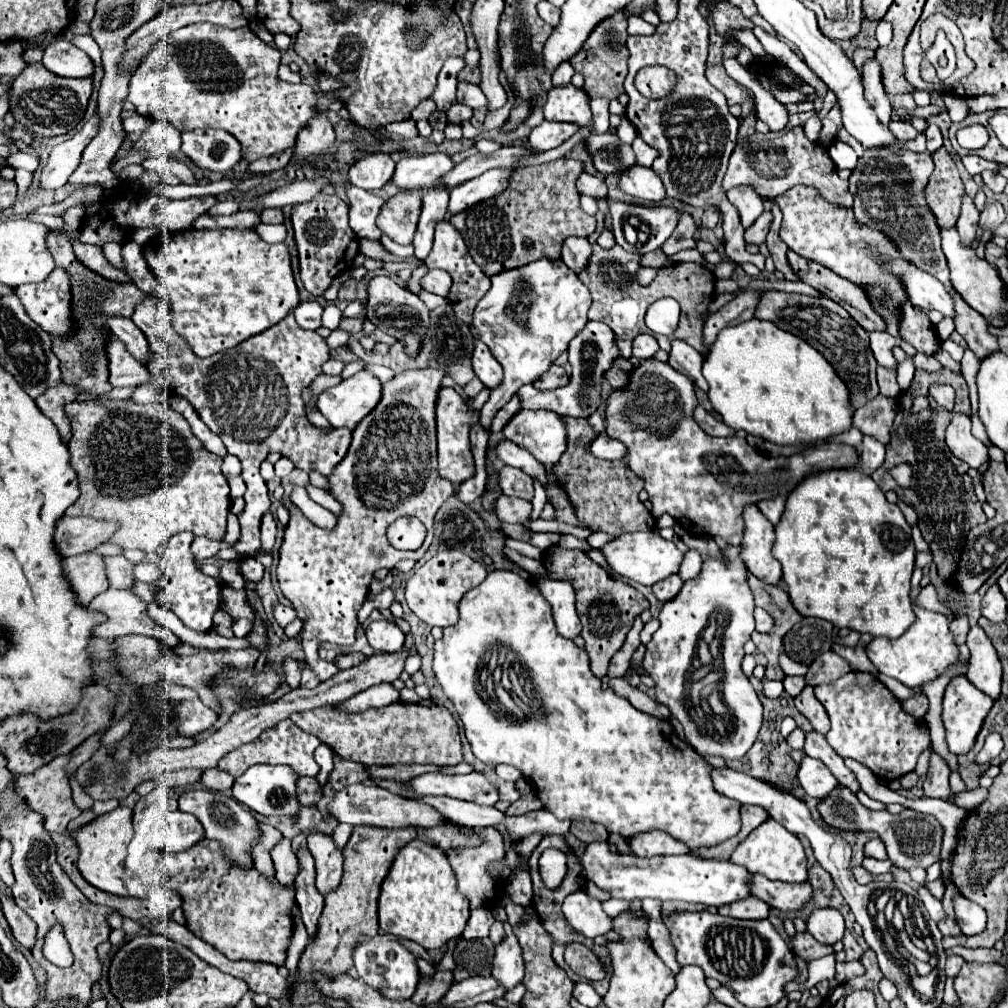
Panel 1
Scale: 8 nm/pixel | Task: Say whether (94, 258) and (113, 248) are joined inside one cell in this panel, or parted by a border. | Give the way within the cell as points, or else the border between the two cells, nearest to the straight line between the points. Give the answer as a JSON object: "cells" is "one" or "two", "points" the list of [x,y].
{"cells":"two","points":[[101,246],[104,255],[108,259],[108,261],[110,261],[112,265],[117,267],[117,269],[122,269],[124,272],[126,272]]}

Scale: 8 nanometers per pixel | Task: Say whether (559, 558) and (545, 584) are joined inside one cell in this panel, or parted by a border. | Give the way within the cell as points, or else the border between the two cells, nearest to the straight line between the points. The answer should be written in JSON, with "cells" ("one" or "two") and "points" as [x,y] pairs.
{"cells":"two","points":[[550,577],[555,580],[569,580],[571,584],[574,586],[576,592],[576,609],[582,624],[581,635]]}

